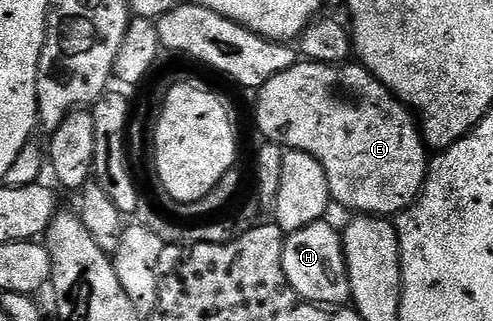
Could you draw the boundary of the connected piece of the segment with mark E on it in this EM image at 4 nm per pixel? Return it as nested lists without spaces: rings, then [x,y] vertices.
[[[296,62],[292,68],[285,70],[281,74],[277,74],[273,78],[269,78],[269,82],[265,82],[263,87],[258,89],[257,95],[259,96],[255,100],[255,124],[259,127],[259,132],[264,137],[264,141],[270,142],[272,144],[279,145],[280,148],[284,150],[290,150],[293,152],[304,152],[309,154],[313,158],[317,158],[317,162],[321,162],[321,166],[325,170],[327,175],[327,181],[329,182],[329,190],[331,191],[331,199],[336,205],[340,204],[343,208],[352,208],[352,213],[355,214],[366,214],[368,216],[382,216],[384,218],[394,217],[396,214],[403,212],[405,209],[410,208],[414,204],[416,198],[418,198],[419,193],[423,190],[423,183],[427,180],[427,169],[429,167],[429,149],[424,141],[423,134],[421,131],[420,121],[417,119],[416,113],[412,109],[408,108],[406,104],[401,103],[397,97],[395,97],[394,92],[389,91],[381,81],[373,75],[369,69],[364,68],[362,64],[358,62],[348,62],[346,64],[312,64],[310,62]]]

